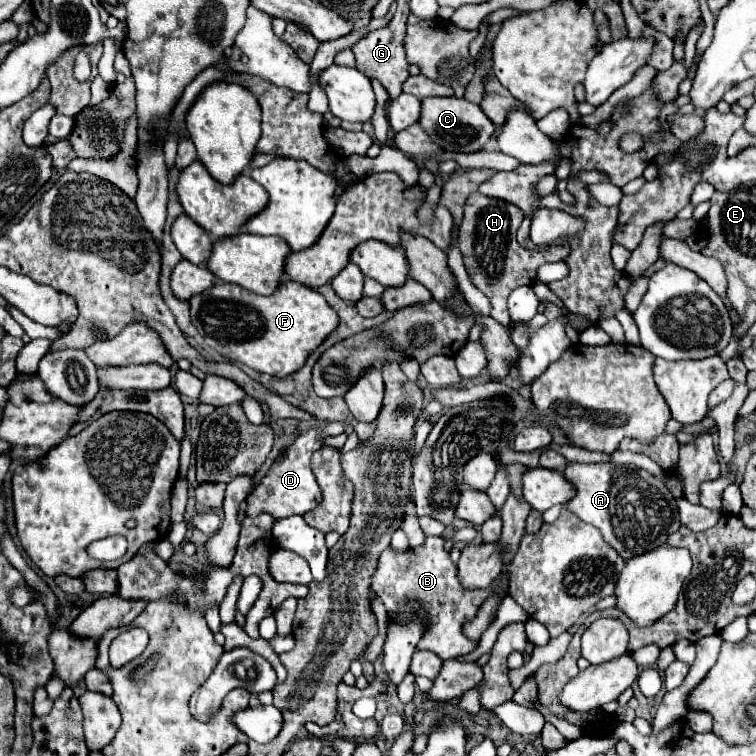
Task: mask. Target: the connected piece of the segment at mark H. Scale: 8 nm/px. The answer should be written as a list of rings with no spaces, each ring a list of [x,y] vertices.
[[[471,192],[465,202],[465,214],[459,228],[459,250],[463,254],[465,270],[477,290],[481,290],[489,302],[491,312],[489,316],[497,320],[503,326],[511,324],[509,310],[507,310],[507,298],[509,294],[527,284],[535,284],[537,268],[545,262],[559,262],[565,260],[571,252],[569,242],[565,244],[551,244],[545,250],[527,250],[517,244],[515,232],[521,224],[523,212],[515,204],[509,204],[499,198],[489,198],[479,192]]]

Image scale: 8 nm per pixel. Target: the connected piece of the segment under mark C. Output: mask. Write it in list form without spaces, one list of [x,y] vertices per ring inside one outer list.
[[[455,96],[423,100],[419,124],[431,136],[431,140],[435,140],[443,150],[449,150],[449,152],[477,152],[485,146],[485,142],[495,132],[495,126],[477,104]]]

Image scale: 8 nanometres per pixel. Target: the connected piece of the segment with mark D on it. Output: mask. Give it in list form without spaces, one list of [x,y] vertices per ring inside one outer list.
[[[331,422],[325,424],[323,428],[309,428],[309,430],[299,430],[297,438],[291,442],[291,446],[287,448],[285,456],[281,460],[277,460],[267,476],[253,488],[253,492],[247,496],[247,516],[259,516],[263,512],[273,514],[275,518],[289,518],[289,516],[303,516],[305,512],[311,512],[321,500],[321,488],[315,480],[315,474],[309,468],[309,460],[311,454],[319,448],[323,448],[323,438],[329,436],[337,436],[345,432],[345,424],[343,422]]]

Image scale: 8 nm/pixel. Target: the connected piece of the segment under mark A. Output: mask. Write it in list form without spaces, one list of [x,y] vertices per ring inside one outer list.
[[[571,462],[565,468],[565,478],[577,488],[577,494],[567,502],[567,508],[583,522],[599,528],[603,540],[607,540],[623,560],[659,548],[659,544],[665,544],[669,534],[681,528],[675,498],[665,484],[647,470],[625,464]]]

